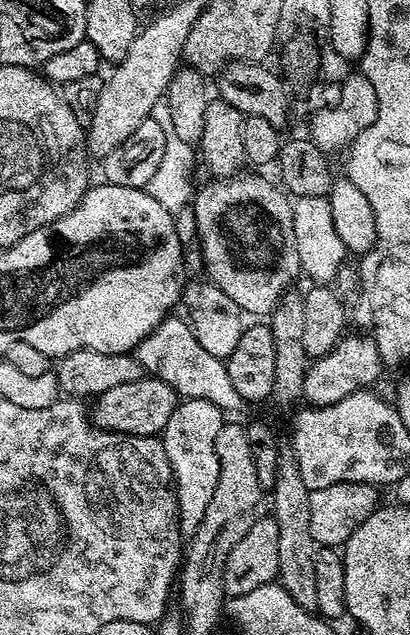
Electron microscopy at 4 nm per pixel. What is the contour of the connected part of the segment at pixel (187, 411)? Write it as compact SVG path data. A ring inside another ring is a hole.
M184 400L177 403L174 414L170 414L170 422L166 422L162 433L166 458L172 467L172 479L176 489L176 507L180 513L180 531L191 538L202 522L202 514L206 514L206 506L210 506L210 498L214 498L214 486L218 486L220 459L218 450L214 450L214 442L218 442L218 432L226 423L225 413L214 402L209 400Z

